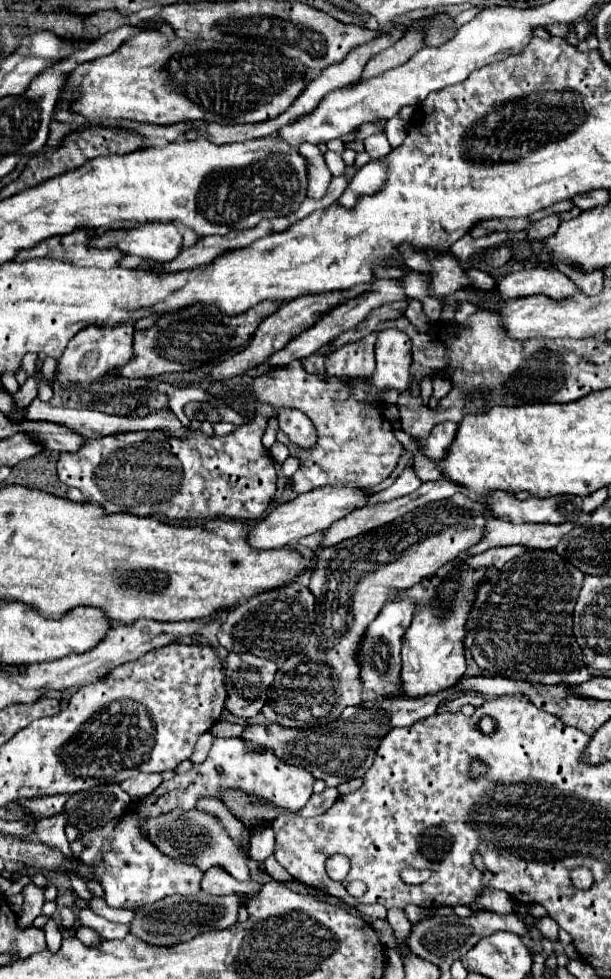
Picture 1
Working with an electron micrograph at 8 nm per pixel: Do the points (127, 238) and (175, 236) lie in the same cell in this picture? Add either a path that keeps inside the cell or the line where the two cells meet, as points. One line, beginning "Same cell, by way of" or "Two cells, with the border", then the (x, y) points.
Same cell, by way of (151, 228)

